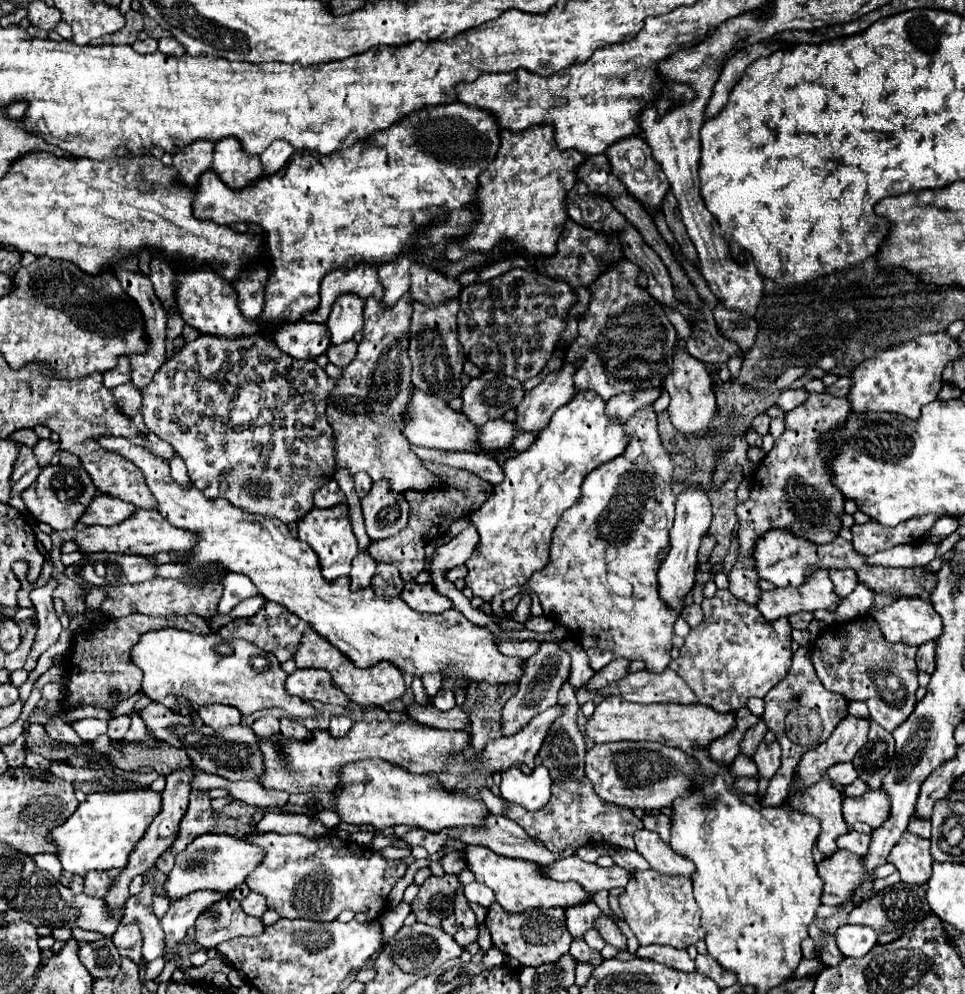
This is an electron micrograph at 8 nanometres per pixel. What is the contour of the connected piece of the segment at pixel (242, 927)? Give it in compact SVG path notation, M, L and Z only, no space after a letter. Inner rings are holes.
M233 896L213 904L195 922L195 942L207 950L225 940L237 936L259 936L261 932L265 932L263 920L245 914Z

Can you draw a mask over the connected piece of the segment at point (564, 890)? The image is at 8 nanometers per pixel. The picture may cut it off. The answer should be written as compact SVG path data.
M473 844L465 846L465 860L467 860L467 868L475 874L475 880L489 886L495 892L497 902L507 912L523 912L525 908L553 908L553 906L573 908L593 898L579 884L549 880L549 876L541 872L543 866L539 864L533 864L529 860L525 862L517 858L505 858L483 846L473 846Z

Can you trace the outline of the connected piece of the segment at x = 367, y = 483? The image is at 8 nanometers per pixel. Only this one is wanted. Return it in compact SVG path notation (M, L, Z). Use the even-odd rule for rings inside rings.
M355 474L353 480L355 480L355 492L357 492L357 496L359 496L359 498L367 496L367 492L371 490L373 480L369 480L369 476L365 476L365 474Z

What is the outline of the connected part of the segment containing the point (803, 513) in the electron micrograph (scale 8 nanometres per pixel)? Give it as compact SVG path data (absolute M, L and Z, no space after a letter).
M807 392L805 404L799 404L787 412L783 434L775 440L773 450L757 466L749 500L739 502L735 510L739 520L739 550L737 562L731 570L729 590L739 600L755 606L761 598L757 568L753 568L753 548L765 532L781 528L813 544L829 544L839 536L843 528L841 514L845 498L841 492L837 492L833 476L829 476L829 464L825 464L825 456L829 456L829 452L825 452L821 436L825 436L825 432L833 432L833 428L841 428L847 414L849 402L845 398L811 392Z

